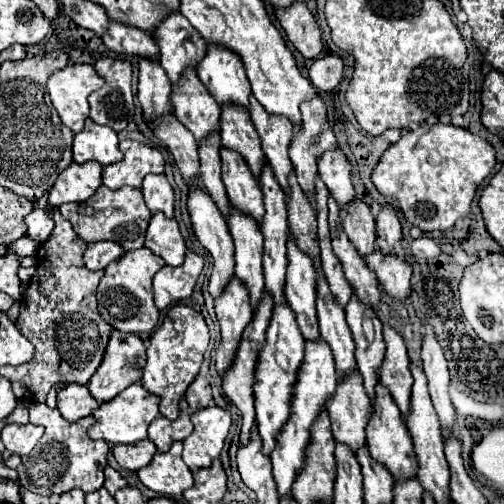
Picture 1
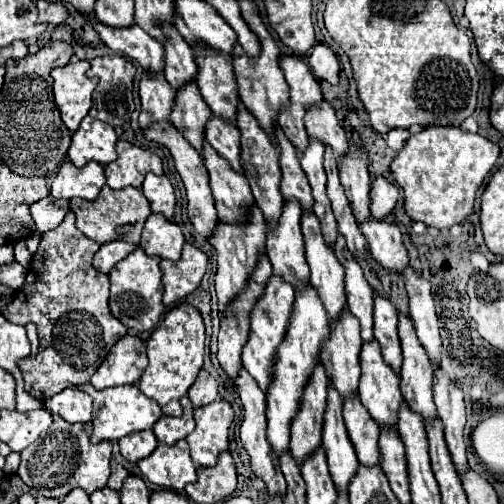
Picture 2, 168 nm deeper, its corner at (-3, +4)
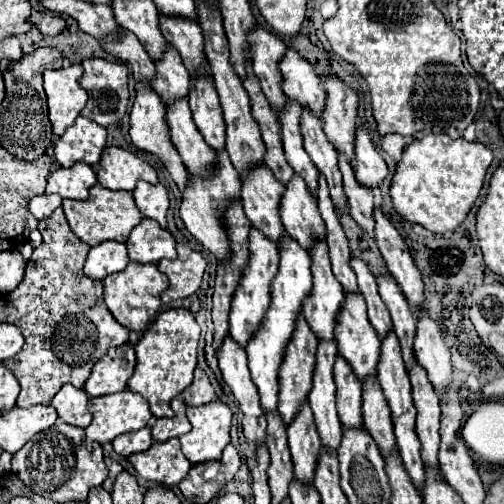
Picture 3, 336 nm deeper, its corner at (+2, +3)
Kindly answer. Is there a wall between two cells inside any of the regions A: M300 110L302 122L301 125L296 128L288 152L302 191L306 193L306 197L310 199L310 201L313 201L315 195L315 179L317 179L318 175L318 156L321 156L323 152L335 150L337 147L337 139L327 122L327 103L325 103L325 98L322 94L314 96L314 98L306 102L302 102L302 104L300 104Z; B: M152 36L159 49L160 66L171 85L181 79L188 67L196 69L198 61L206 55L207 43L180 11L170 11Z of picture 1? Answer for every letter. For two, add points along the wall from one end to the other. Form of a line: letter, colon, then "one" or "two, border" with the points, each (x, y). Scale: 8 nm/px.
A: one
B: one

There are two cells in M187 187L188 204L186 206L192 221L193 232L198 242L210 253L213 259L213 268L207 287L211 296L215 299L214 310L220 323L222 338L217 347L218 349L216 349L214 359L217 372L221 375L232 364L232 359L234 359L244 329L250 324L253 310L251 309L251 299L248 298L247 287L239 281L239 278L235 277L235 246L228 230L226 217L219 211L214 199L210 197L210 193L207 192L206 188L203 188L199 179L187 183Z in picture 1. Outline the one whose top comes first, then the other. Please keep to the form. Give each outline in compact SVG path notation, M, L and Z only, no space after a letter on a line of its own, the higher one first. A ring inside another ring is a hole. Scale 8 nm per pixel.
M195 179L187 183L188 189L188 214L192 221L192 229L196 239L207 252L210 253L213 259L213 268L208 281L208 290L214 299L218 299L221 296L222 290L226 287L226 284L231 282L231 279L235 277L235 246L228 230L226 217L219 211L218 206L214 203L214 199L210 197L210 193L206 188L203 188L199 179Z
M233 277L226 284L221 296L214 301L216 318L220 323L221 340L215 352L215 364L219 375L228 369L236 354L246 326L253 316L251 299L248 298L247 287Z

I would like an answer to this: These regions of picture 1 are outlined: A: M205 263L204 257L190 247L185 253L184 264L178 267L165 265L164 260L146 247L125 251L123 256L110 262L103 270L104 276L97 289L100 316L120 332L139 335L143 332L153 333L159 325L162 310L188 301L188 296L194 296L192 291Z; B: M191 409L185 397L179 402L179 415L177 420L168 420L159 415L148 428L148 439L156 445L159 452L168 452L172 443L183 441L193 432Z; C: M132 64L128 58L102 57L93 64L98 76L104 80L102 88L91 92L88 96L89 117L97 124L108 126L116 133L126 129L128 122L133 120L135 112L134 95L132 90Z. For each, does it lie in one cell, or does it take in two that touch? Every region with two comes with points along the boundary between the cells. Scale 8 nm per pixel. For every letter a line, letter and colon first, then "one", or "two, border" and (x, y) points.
A: two, border (164, 264), (152, 277), (152, 297), (154, 305), (160, 311)
B: one
C: one

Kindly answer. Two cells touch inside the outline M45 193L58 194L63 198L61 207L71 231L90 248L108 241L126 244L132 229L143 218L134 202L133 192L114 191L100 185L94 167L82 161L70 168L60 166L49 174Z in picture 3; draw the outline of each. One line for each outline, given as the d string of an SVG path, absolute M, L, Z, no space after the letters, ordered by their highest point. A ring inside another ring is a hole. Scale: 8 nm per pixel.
M82 161L70 168L60 166L47 179L45 193L58 194L72 200L83 200L89 197L90 188L97 183L93 166Z
M96 183L90 188L87 199L72 200L63 198L61 207L63 207L71 231L84 241L84 244L88 244L90 248L108 241L126 244L132 229L143 218L134 202L133 192L110 190L100 185L100 183Z

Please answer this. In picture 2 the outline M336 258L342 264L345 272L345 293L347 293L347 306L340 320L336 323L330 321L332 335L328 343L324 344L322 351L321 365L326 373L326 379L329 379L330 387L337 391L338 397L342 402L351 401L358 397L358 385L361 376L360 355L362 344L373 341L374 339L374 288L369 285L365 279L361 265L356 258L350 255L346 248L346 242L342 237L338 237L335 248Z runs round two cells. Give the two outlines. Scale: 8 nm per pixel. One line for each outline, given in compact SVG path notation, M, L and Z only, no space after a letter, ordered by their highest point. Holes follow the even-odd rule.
M342 237L337 238L334 251L345 272L346 308L360 323L360 336L364 343L373 341L376 291L365 279L361 265L358 264L354 256L350 255L346 248L346 242Z
M344 308L344 313L340 320L336 320L336 323L330 321L330 327L332 335L330 335L328 343L324 344L320 364L325 370L326 379L329 379L330 387L337 391L341 401L351 401L351 399L358 397L358 385L362 371L360 355L364 341L360 336L360 323L347 308Z

